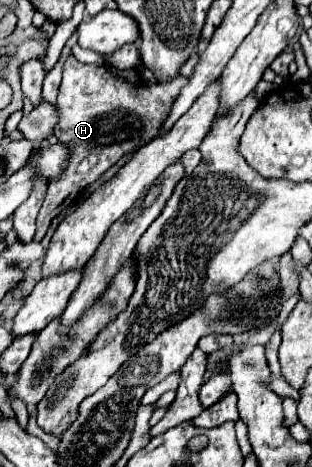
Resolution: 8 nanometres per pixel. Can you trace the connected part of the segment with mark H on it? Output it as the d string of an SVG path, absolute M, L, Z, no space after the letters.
M73 55L67 57L57 101L59 123L55 125L53 135L69 149L69 157L63 177L49 183L45 201L37 215L37 231L33 241L41 241L45 237L53 217L71 205L77 193L97 181L125 153L139 147L147 139L157 137L161 121L165 121L169 113L175 93L179 93L179 89L171 89L171 85L139 83L139 73L135 69L121 71L111 65L85 65Z

